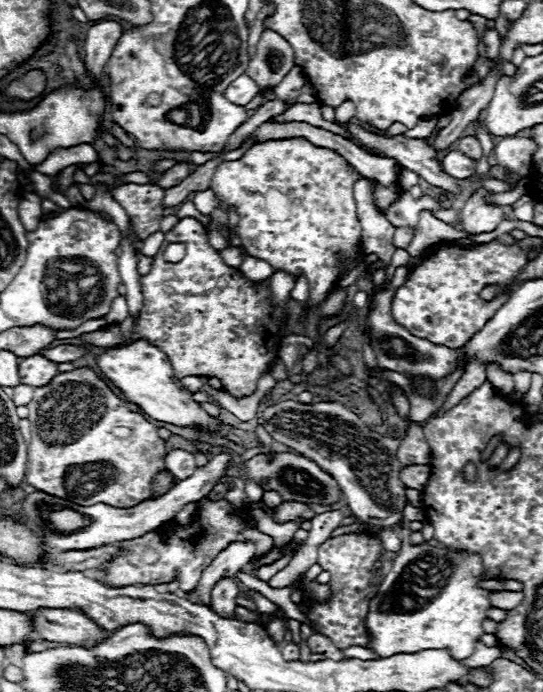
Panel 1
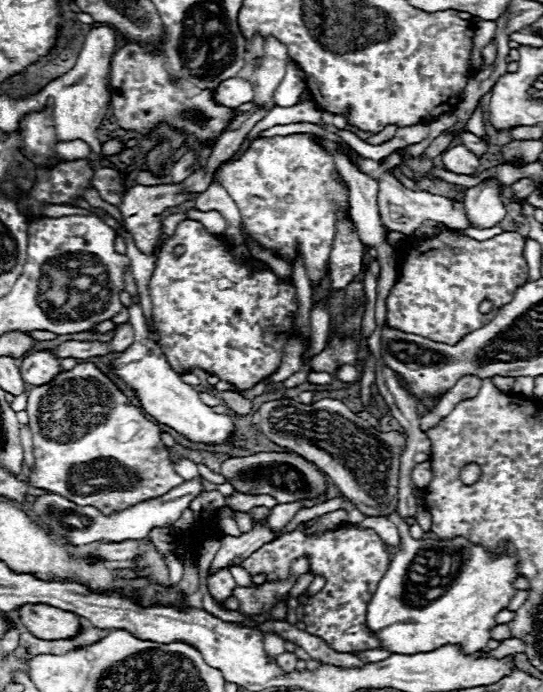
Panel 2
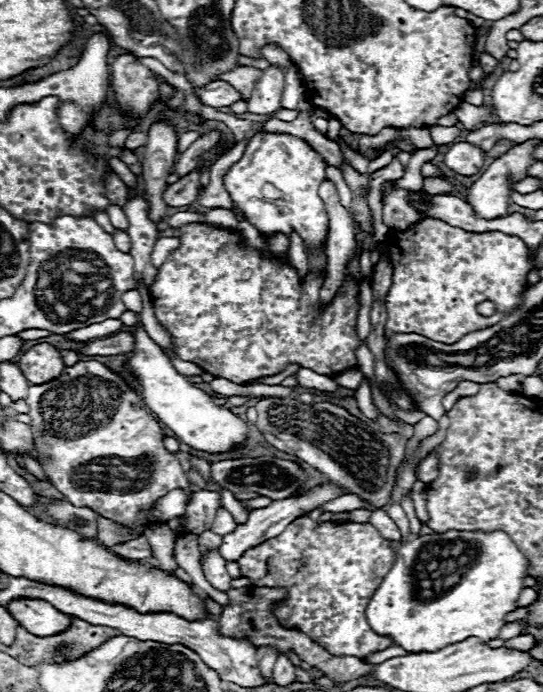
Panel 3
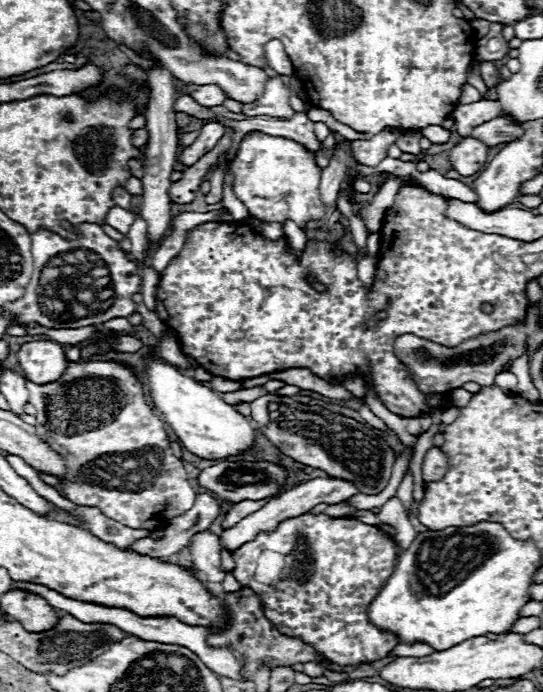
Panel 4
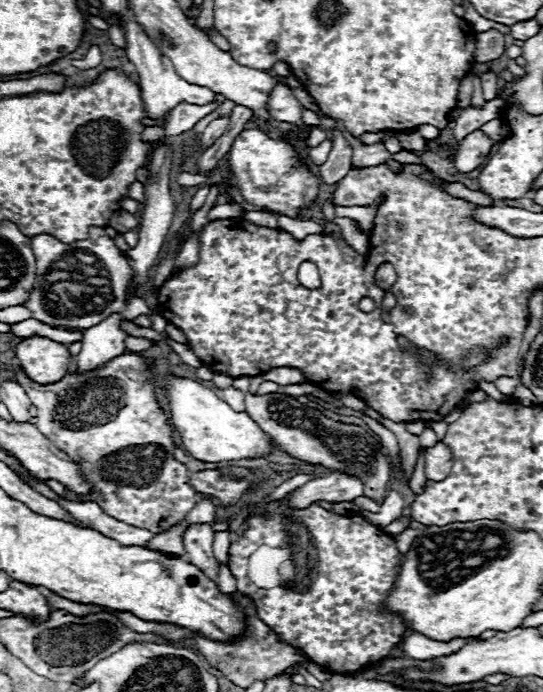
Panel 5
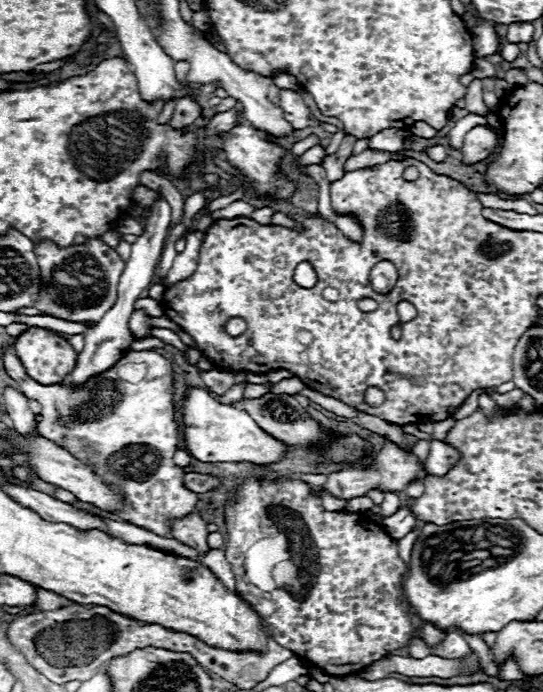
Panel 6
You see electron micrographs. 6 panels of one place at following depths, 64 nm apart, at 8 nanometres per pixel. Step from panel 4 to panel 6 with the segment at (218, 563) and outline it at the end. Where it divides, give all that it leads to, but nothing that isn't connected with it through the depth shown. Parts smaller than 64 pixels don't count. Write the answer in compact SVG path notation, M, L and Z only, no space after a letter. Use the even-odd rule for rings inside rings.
M192 512L192 516L186 516L182 518L176 526L174 526L174 538L180 540L182 544L206 554L210 552L210 546L208 546L208 528L206 528L206 522L202 520L202 516L198 512Z

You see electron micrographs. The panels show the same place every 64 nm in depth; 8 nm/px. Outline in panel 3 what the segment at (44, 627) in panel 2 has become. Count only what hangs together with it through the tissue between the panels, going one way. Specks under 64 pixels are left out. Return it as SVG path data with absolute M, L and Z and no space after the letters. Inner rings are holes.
M16 600L8 604L8 612L36 636L54 636L70 628L72 620L68 614L56 610L48 602L40 600Z

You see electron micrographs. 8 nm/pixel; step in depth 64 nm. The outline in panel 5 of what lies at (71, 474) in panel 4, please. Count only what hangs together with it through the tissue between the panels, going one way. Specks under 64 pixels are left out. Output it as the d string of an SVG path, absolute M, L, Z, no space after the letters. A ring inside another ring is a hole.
M124 354L124 356L112 358L98 370L90 370L84 374L78 374L76 370L68 370L60 382L46 384L46 386L32 382L24 372L18 372L16 380L24 386L24 390L28 390L30 402L38 408L36 428L58 450L66 452L70 460L74 460L74 464L82 466L80 470L84 472L86 480L94 486L94 492L90 496L76 494L80 502L96 502L108 516L136 528L146 528L154 534L168 530L172 524L180 522L194 508L198 494L188 484L186 466L174 460L172 456L176 448L174 438L172 438L174 428L170 426L164 410L158 406L152 372L148 370L148 364L144 358L140 358L138 354ZM130 370L138 372L138 378L130 378L128 374Z

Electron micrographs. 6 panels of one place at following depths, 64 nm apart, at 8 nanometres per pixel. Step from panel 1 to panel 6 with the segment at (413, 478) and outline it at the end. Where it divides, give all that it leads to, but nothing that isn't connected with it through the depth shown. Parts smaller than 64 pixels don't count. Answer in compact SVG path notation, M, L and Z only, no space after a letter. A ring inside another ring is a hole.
M442 440L430 442L430 452L426 458L426 474L428 476L444 476L456 462L460 460L460 454L454 446L448 446Z

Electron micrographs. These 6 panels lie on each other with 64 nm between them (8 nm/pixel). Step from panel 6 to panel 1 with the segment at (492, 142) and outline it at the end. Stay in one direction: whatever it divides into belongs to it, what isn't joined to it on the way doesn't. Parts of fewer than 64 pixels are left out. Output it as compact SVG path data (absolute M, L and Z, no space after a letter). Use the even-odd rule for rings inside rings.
M452 150L450 154L444 156L444 160L442 160L442 170L444 170L448 176L452 176L452 178L462 180L462 178L468 178L468 176L474 176L474 174L476 174L476 162L470 160L468 156Z

